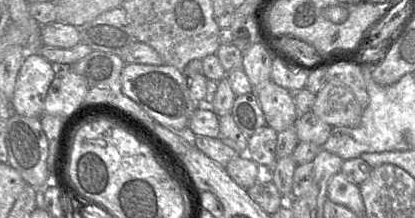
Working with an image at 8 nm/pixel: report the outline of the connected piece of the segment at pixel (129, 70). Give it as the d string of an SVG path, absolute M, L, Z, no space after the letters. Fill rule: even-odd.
M126 63L120 76L122 92L161 125L187 132L189 121L200 106L192 99L182 72L171 65Z

